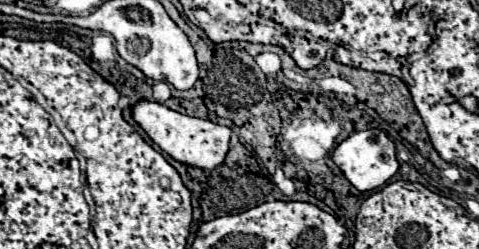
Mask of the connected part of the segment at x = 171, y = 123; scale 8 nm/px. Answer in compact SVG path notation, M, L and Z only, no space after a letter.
M138 99L132 105L132 117L134 121L146 131L146 135L162 149L166 151L172 159L178 163L198 167L202 171L212 171L218 165L224 163L224 157L228 153L228 141L230 141L230 129L222 127L218 123L212 123L208 119L196 119L182 115L178 111L168 109L162 103L148 101L148 99Z

